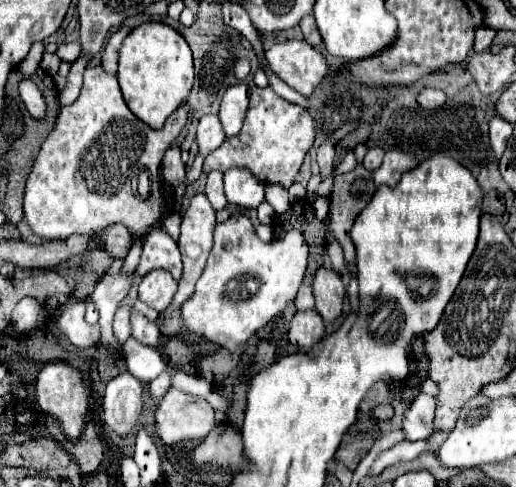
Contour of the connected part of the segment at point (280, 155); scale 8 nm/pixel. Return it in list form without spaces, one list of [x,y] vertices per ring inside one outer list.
[[[253,87],[251,103],[245,113],[241,131],[233,139],[223,141],[223,145],[207,157],[203,171],[225,173],[227,169],[239,167],[251,171],[265,185],[281,185],[289,189],[303,165],[305,155],[313,145],[313,139],[315,139],[315,125],[305,107],[281,99],[269,87],[265,89]]]

